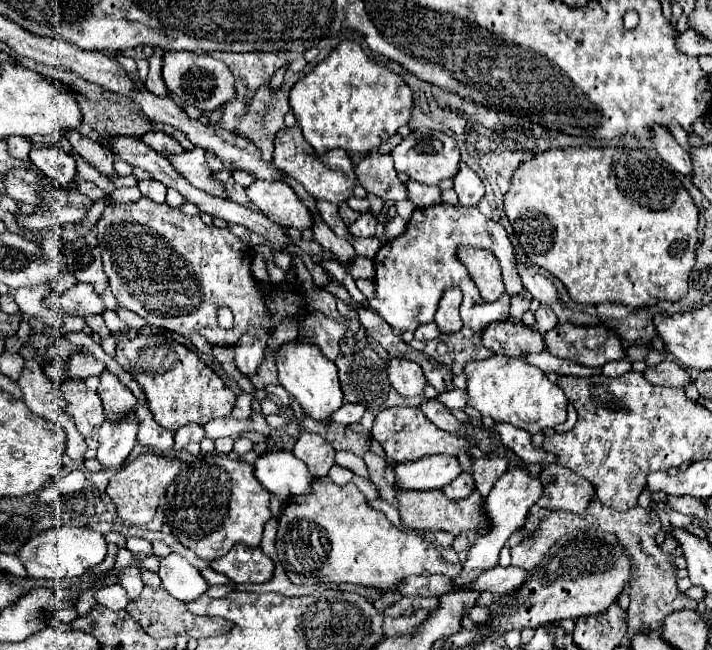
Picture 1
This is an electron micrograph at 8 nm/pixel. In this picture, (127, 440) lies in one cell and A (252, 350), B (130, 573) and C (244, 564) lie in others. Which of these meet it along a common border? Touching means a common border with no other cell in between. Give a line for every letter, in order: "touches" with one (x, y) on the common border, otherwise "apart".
A: apart
B: apart
C: apart

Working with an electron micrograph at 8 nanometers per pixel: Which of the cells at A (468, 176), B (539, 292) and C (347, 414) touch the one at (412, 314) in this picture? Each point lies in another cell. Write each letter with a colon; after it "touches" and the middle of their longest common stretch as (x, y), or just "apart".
A: touches (465, 206)
B: touches (520, 276)
C: apart

